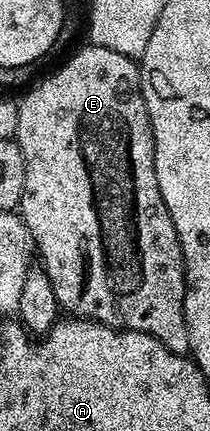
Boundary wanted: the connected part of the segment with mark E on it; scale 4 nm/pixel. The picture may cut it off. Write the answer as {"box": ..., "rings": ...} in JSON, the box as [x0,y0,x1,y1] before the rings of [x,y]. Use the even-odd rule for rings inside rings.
{"box":[16,43,190,355],"rings":[[[89,43],[86,44],[86,49],[81,49],[62,69],[54,71],[50,77],[45,77],[25,98],[20,98],[19,101],[19,131],[16,135],[16,143],[22,151],[22,159],[25,164],[25,178],[23,179],[21,202],[19,204],[19,216],[25,223],[26,229],[29,230],[29,236],[32,244],[35,246],[35,253],[41,256],[39,261],[40,268],[45,270],[45,274],[51,279],[53,290],[55,291],[55,299],[58,306],[66,314],[79,317],[82,319],[92,319],[94,321],[102,321],[105,325],[116,326],[118,322],[126,329],[134,329],[140,333],[151,335],[155,339],[159,339],[159,343],[163,343],[173,353],[182,355],[190,352],[189,347],[189,332],[187,331],[187,323],[185,322],[185,256],[181,254],[181,244],[179,243],[179,235],[175,231],[175,223],[171,219],[171,215],[167,211],[167,207],[163,203],[163,195],[159,191],[159,179],[155,179],[155,155],[153,154],[153,132],[149,126],[149,116],[147,115],[147,107],[145,100],[141,94],[141,71],[138,62],[134,58],[127,55],[119,55],[119,51],[111,51],[107,47],[99,47],[98,45]]]}

